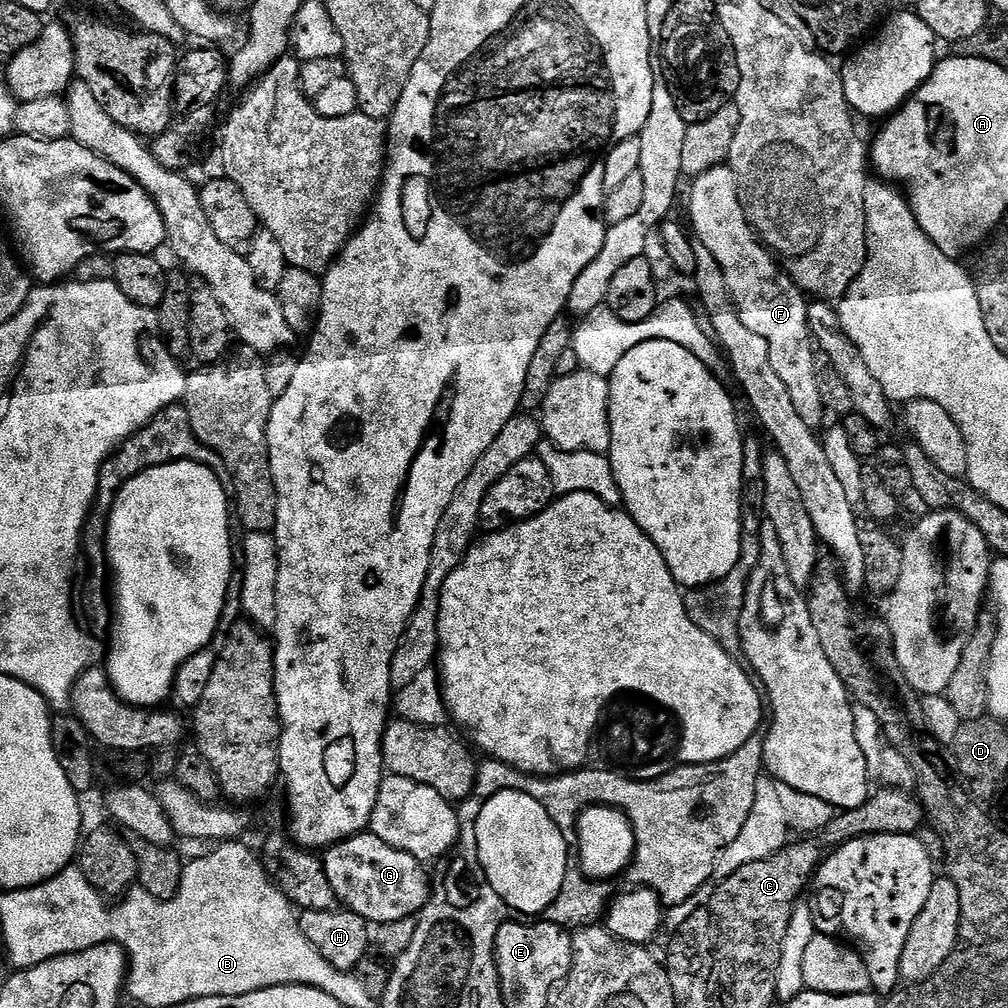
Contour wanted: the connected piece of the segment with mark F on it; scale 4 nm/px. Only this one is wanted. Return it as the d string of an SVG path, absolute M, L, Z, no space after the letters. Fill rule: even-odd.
M711 168L706 170L706 174L695 177L691 184L688 216L692 219L690 228L695 239L706 246L706 250L714 254L718 266L722 266L722 274L726 274L726 286L730 286L730 294L738 314L742 314L742 322L746 322L749 330L755 330L761 338L766 338L770 346L770 363L774 365L778 378L782 378L802 422L819 429L820 423L826 418L826 411L818 394L814 370L817 349L808 325L809 301L805 293L788 277L777 257L764 247L749 226L738 198L738 182L732 168Z

